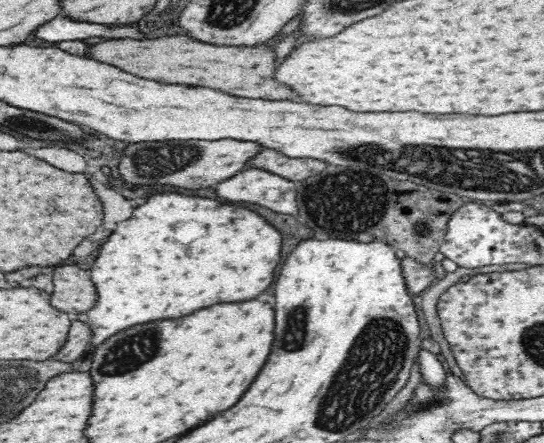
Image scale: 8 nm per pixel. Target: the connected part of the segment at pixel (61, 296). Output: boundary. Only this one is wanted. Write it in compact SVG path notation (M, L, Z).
M59 266L53 272L55 290L51 294L51 304L72 317L91 310L97 302L95 284L89 278L89 272L79 266Z

